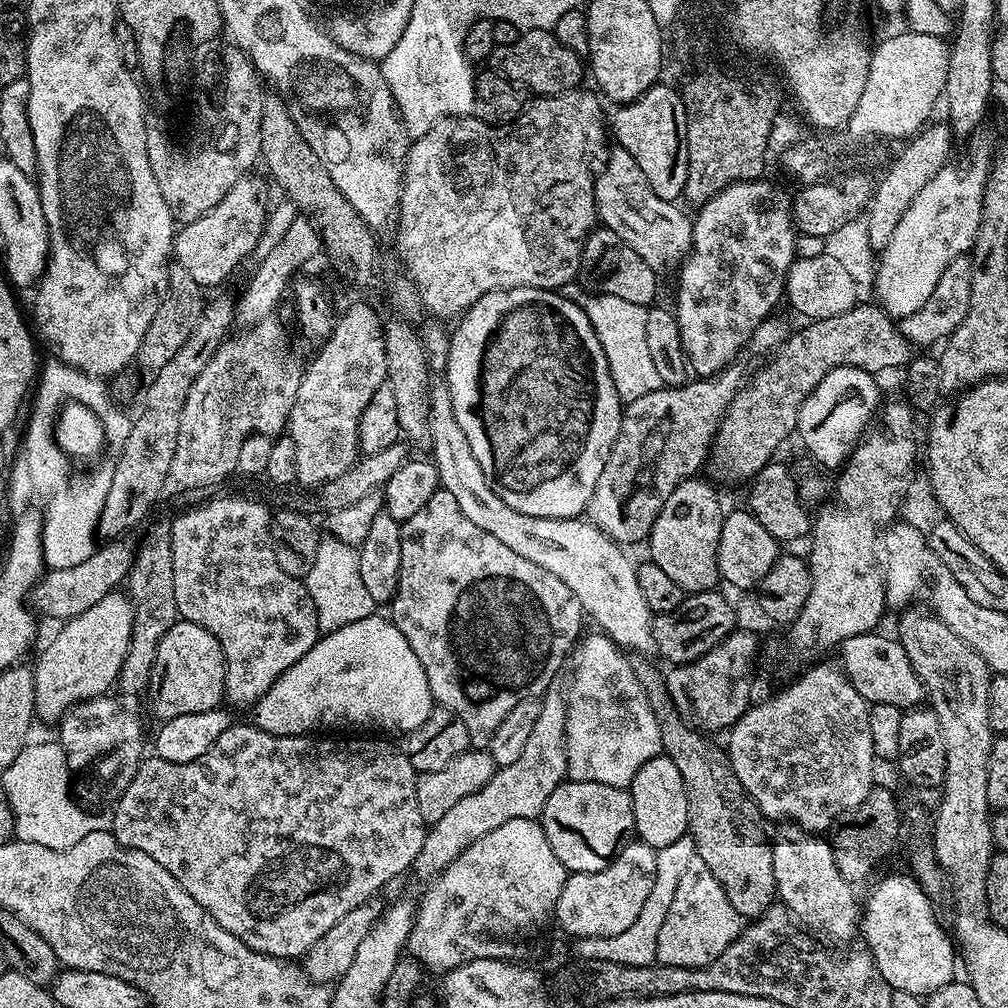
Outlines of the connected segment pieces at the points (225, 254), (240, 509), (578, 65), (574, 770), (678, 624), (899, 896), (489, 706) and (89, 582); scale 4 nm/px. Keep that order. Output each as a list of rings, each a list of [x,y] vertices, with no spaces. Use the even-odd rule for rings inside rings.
[[[249,174],[234,182],[234,186],[230,186],[230,194],[226,194],[226,198],[222,198],[214,210],[202,214],[202,218],[183,225],[177,231],[175,263],[205,290],[216,288],[223,280],[230,279],[232,271],[259,246],[264,236],[264,223],[268,220],[264,199],[268,196],[269,185],[263,175],[256,175]]]
[[[220,496],[217,500],[212,500],[209,504],[200,504],[197,508],[182,513],[177,520],[173,519],[171,521],[170,550],[174,554],[174,602],[176,603],[179,619],[189,620],[206,630],[210,630],[210,634],[214,634],[218,646],[222,646],[222,654],[226,665],[224,700],[227,703],[232,703],[236,708],[251,709],[263,698],[266,690],[270,690],[273,682],[282,674],[286,674],[286,670],[290,670],[290,666],[294,666],[294,662],[298,662],[298,658],[302,658],[302,654],[306,654],[306,650],[310,650],[310,646],[314,646],[322,635],[318,626],[318,610],[314,610],[314,602],[308,593],[307,583],[304,580],[295,580],[293,576],[286,574],[286,570],[282,570],[282,566],[278,566],[278,558],[274,558],[272,517],[273,513],[268,512],[267,506],[260,500],[251,500],[248,496]]]
[[[535,28],[529,32],[521,31],[518,42],[510,42],[510,46],[496,46],[490,60],[497,64],[493,65],[500,75],[517,86],[523,86],[529,93],[536,92],[532,94],[537,97],[573,92],[575,88],[581,87],[580,79],[586,76],[586,64],[581,53],[562,46],[552,30]]]
[[[585,635],[579,641],[574,652],[576,669],[572,672],[572,685],[566,688],[567,779],[627,789],[634,774],[650,758],[661,755],[660,727],[642,686],[638,686],[638,678],[634,678],[632,660],[609,636],[595,635]]]
[[[720,590],[685,595],[677,608],[659,613],[652,622],[656,652],[664,655],[672,666],[695,664],[702,654],[714,650],[736,627],[736,612]]]
[[[911,874],[905,876],[884,876],[872,888],[868,901],[863,901],[862,915],[858,920],[859,931],[863,934],[866,950],[872,955],[872,962],[878,966],[882,978],[890,985],[893,992],[906,990],[906,994],[914,994],[927,998],[932,993],[942,990],[942,986],[953,983],[957,979],[958,948],[953,937],[944,933],[940,920],[936,917],[933,897],[928,896],[916,877]]]
[[[439,488],[430,497],[430,502],[426,502],[426,506],[422,506],[422,510],[418,510],[418,514],[406,518],[400,528],[401,572],[398,574],[396,593],[390,601],[390,608],[392,608],[390,619],[393,624],[398,626],[398,630],[402,630],[402,638],[406,638],[406,642],[410,642],[410,650],[414,650],[414,654],[418,654],[418,662],[422,662],[422,670],[426,670],[426,682],[430,686],[433,701],[439,707],[450,710],[454,714],[458,714],[458,718],[462,718],[473,745],[487,745],[494,730],[498,730],[498,726],[502,726],[502,718],[506,718],[506,714],[510,714],[510,710],[514,710],[514,706],[518,706],[518,702],[543,697],[544,693],[553,687],[555,680],[552,679],[559,674],[564,659],[567,656],[569,659],[574,645],[581,639],[580,623],[585,623],[586,620],[582,606],[578,602],[578,598],[574,598],[574,590],[570,590],[570,586],[566,586],[566,582],[554,578],[554,574],[550,574],[550,570],[542,570],[542,566],[534,566],[534,562],[529,562],[528,559],[521,558],[519,554],[514,554],[514,550],[507,548],[502,542],[498,542],[498,538],[486,534],[486,530],[482,530],[481,527],[474,526],[474,522],[470,522],[470,518],[466,518],[466,514],[462,514],[462,509],[458,507],[458,502],[454,499],[454,494],[450,494],[450,490]]]
[[[121,538],[101,543],[90,554],[90,558],[86,558],[86,562],[78,562],[78,566],[69,568],[45,571],[30,593],[31,607],[41,617],[57,616],[57,621],[63,622],[82,614],[82,610],[90,610],[94,602],[102,602],[106,594],[117,591],[127,581],[136,557],[136,548],[130,541],[131,539]]]

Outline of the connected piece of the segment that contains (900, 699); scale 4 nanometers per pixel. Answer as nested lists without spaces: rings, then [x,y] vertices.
[[[879,631],[867,632],[840,645],[838,655],[844,659],[844,675],[869,705],[889,704],[901,710],[917,707],[926,696],[924,683],[914,672],[914,666],[910,666],[910,658],[906,658],[899,639],[880,635]]]

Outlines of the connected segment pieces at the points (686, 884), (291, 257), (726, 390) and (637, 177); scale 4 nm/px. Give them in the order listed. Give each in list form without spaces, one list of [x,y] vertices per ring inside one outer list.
[[[700,856],[690,858],[682,878],[678,878],[678,890],[674,890],[674,902],[670,902],[670,910],[666,914],[666,922],[662,922],[662,930],[658,930],[656,943],[656,963],[666,966],[682,966],[683,968],[701,968],[726,950],[734,938],[745,928],[745,921],[730,906],[730,898],[726,898],[726,890],[722,890],[722,882],[710,874],[706,862]]]
[[[299,218],[280,236],[280,241],[269,250],[264,256],[264,261],[256,268],[256,273],[252,276],[252,281],[248,284],[248,289],[244,292],[244,297],[238,300],[235,312],[235,325],[239,329],[252,328],[258,322],[271,319],[271,316],[280,299],[286,296],[292,274],[303,264],[308,264],[316,255],[321,255],[322,245],[320,234],[314,230],[311,219]]]
[[[732,364],[717,376],[693,379],[680,388],[660,387],[623,405],[620,433],[610,450],[610,458],[606,458],[602,478],[598,478],[598,486],[594,486],[594,494],[586,509],[587,519],[601,528],[611,540],[621,546],[636,544],[639,540],[640,543],[647,541],[662,506],[666,506],[666,498],[674,494],[682,481],[693,479],[703,464],[705,467],[720,419],[726,415],[728,407],[746,383],[742,364]]]
[[[619,146],[613,147],[608,156],[608,165],[599,169],[596,181],[596,215],[603,227],[614,230],[646,266],[658,274],[663,268],[675,269],[692,248],[692,220],[679,207],[679,203],[658,198],[646,182],[646,174],[638,167],[638,162],[626,154]]]

